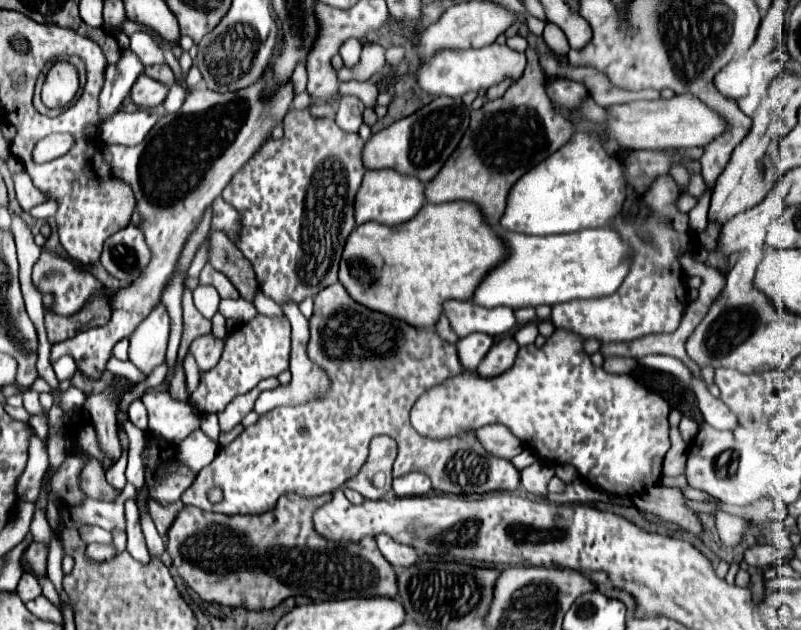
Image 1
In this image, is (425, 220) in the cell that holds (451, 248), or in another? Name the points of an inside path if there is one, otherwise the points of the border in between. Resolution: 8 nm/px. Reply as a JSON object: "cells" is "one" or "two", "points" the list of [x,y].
{"cells":"one","points":[[444,223]]}

